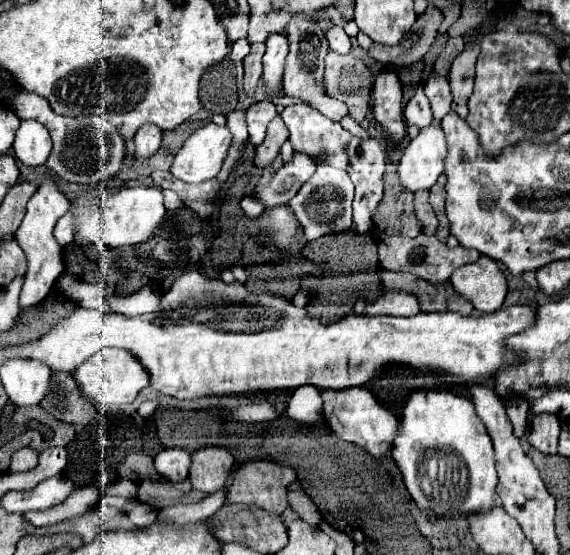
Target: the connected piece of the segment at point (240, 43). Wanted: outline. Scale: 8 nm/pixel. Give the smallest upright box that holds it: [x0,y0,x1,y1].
[229,40,249,62]

